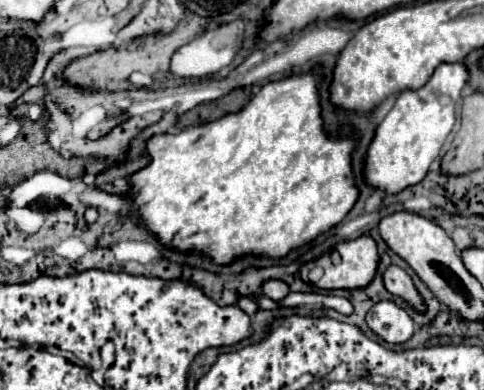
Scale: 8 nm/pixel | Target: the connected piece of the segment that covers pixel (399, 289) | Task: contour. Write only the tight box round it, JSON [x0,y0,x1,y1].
[383,264,425,314]

